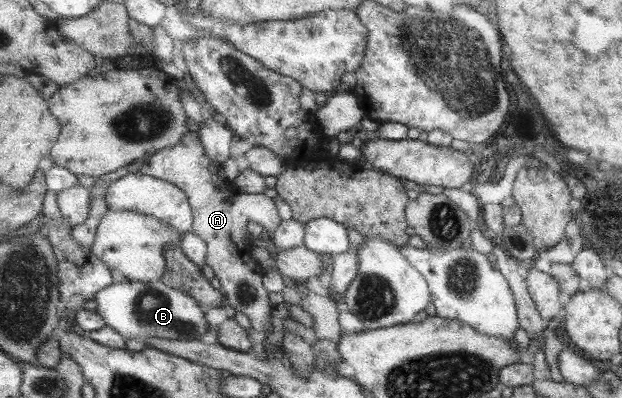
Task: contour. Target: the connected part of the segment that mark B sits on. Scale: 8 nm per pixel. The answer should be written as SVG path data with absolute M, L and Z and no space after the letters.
M125 278L123 282L110 284L103 289L96 301L96 311L106 320L106 326L122 334L126 340L143 340L149 344L151 338L164 338L165 340L200 340L208 332L208 323L205 320L205 309L185 294L182 290L167 286L162 280L146 283Z

